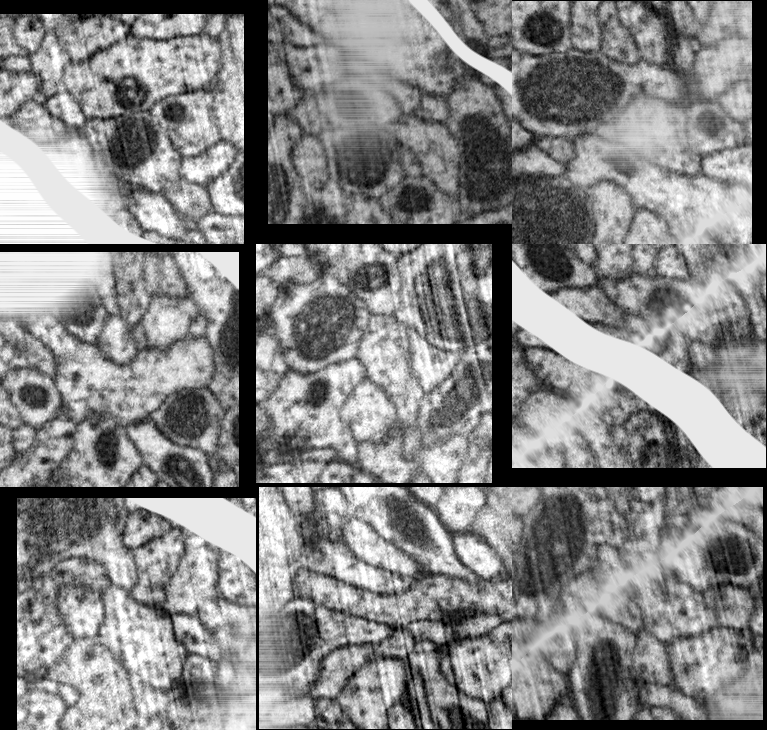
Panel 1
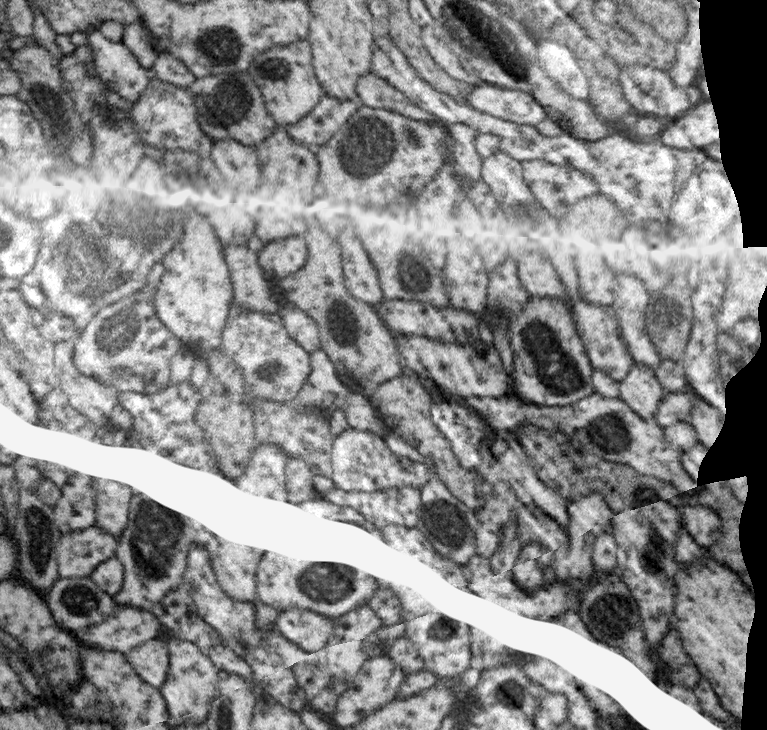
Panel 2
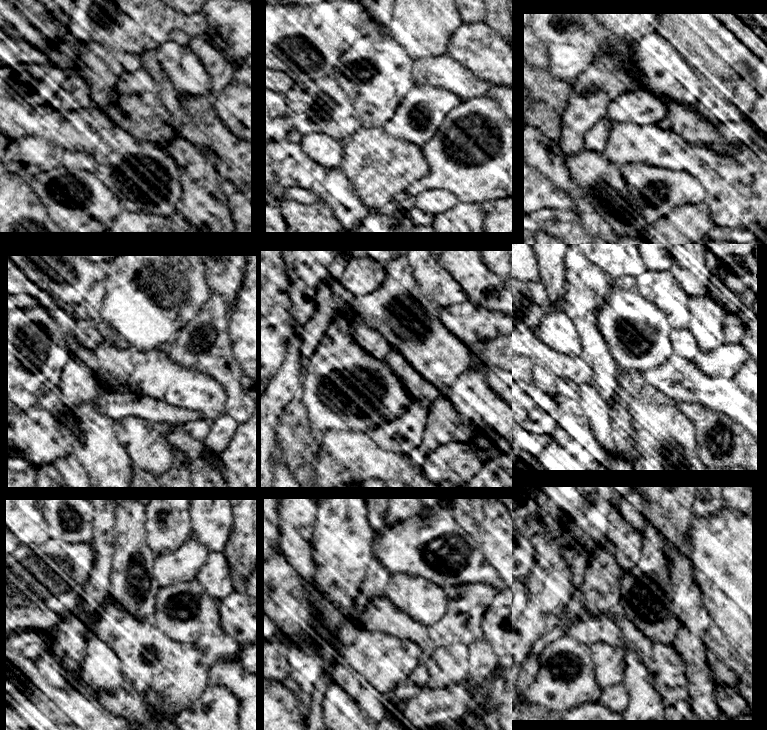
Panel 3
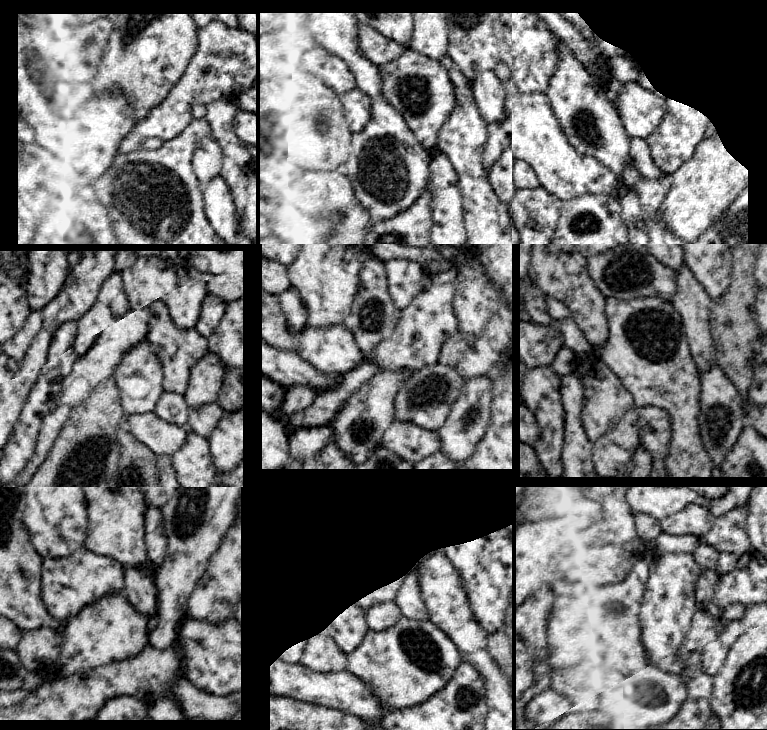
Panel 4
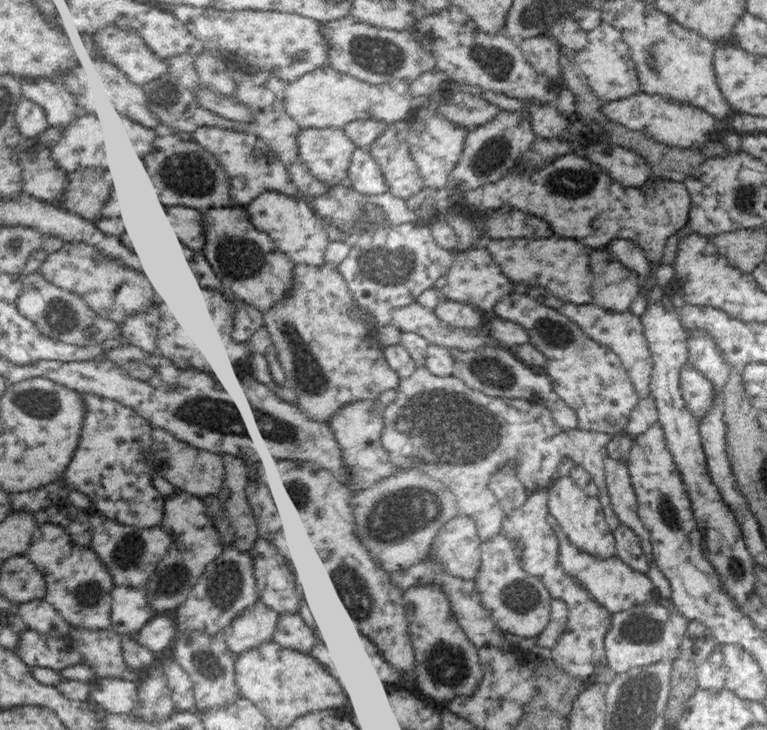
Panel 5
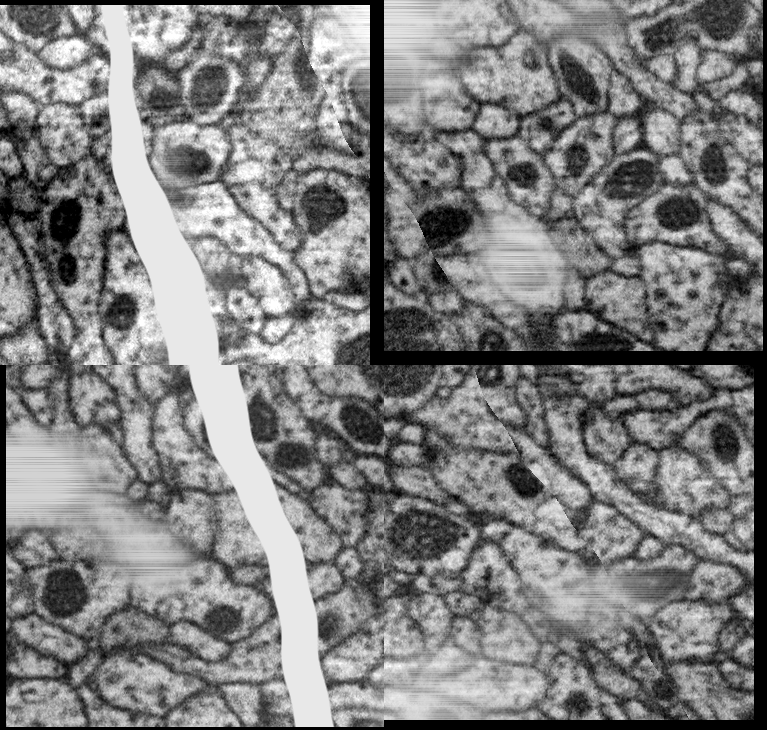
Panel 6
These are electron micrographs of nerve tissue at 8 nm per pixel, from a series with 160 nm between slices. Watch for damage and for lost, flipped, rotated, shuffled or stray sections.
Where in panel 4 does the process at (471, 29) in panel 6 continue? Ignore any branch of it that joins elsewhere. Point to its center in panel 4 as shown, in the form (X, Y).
(69, 584)

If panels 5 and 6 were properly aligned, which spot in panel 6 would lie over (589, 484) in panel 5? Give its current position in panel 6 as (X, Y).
(260, 310)

